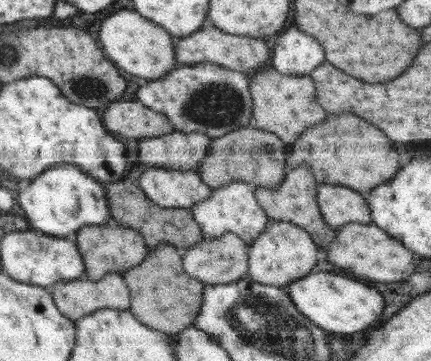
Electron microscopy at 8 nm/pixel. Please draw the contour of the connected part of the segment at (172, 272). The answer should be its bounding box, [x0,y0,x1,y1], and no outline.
[121,242,206,337]

